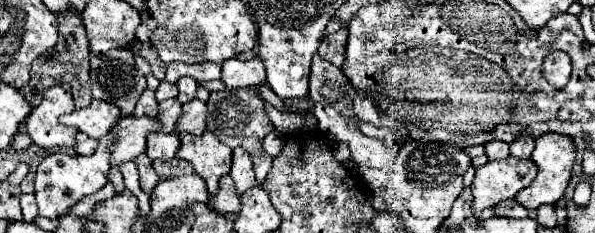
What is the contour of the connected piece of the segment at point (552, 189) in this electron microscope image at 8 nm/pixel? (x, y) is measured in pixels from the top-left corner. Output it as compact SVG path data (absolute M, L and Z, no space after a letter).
M557 133L541 135L537 139L531 161L537 165L537 177L533 179L533 183L529 187L525 187L515 197L515 201L519 205L523 205L525 209L539 209L541 205L555 205L563 197L563 193L565 193L565 189L569 185L571 169L573 169L573 163L575 163L575 145L573 145L571 137L557 135Z

